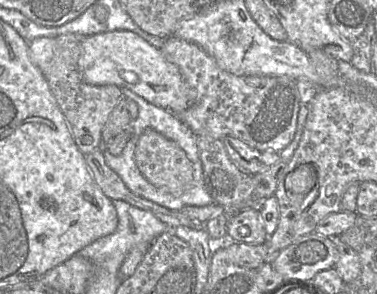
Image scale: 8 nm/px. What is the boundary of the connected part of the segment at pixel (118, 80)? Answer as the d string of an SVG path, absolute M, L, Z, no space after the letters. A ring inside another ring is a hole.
M130 31L105 32L82 38L78 69L90 85L115 85L131 90L150 104L176 115L190 106L190 92L177 66L167 61L161 50Z

